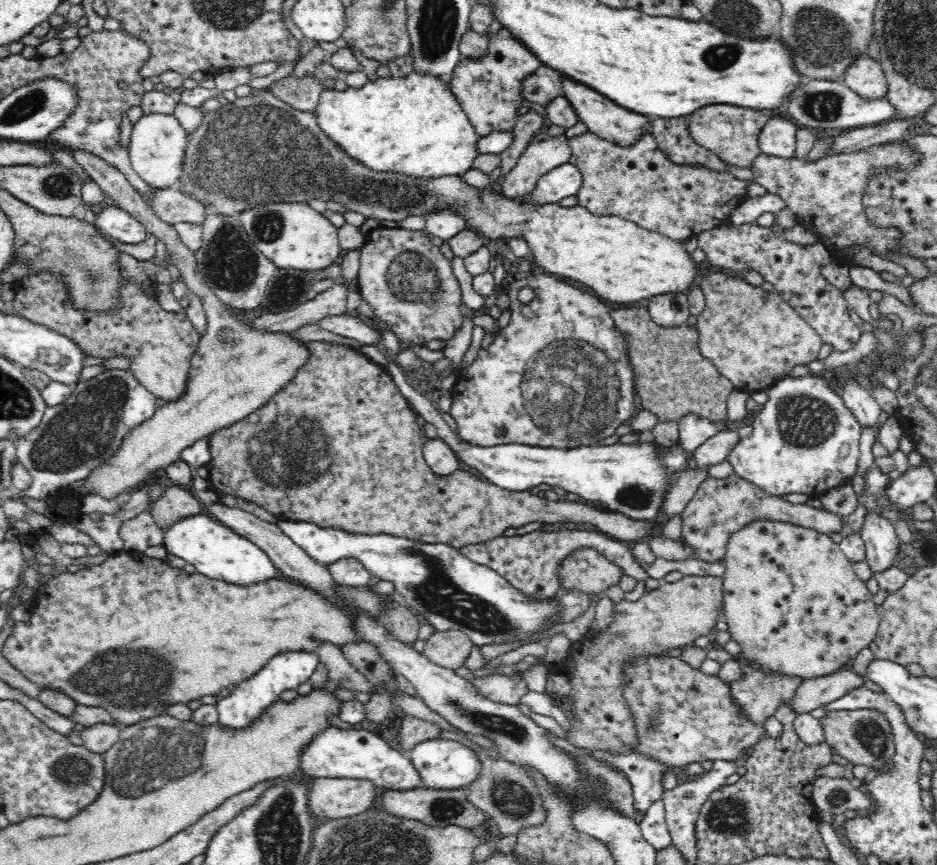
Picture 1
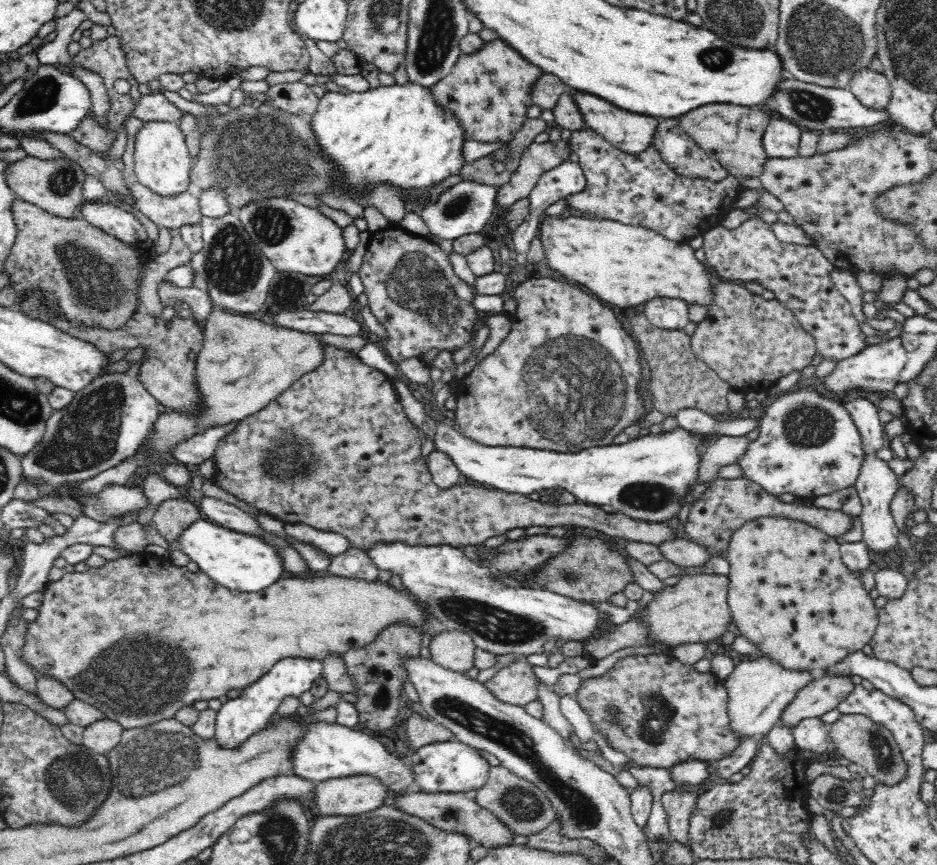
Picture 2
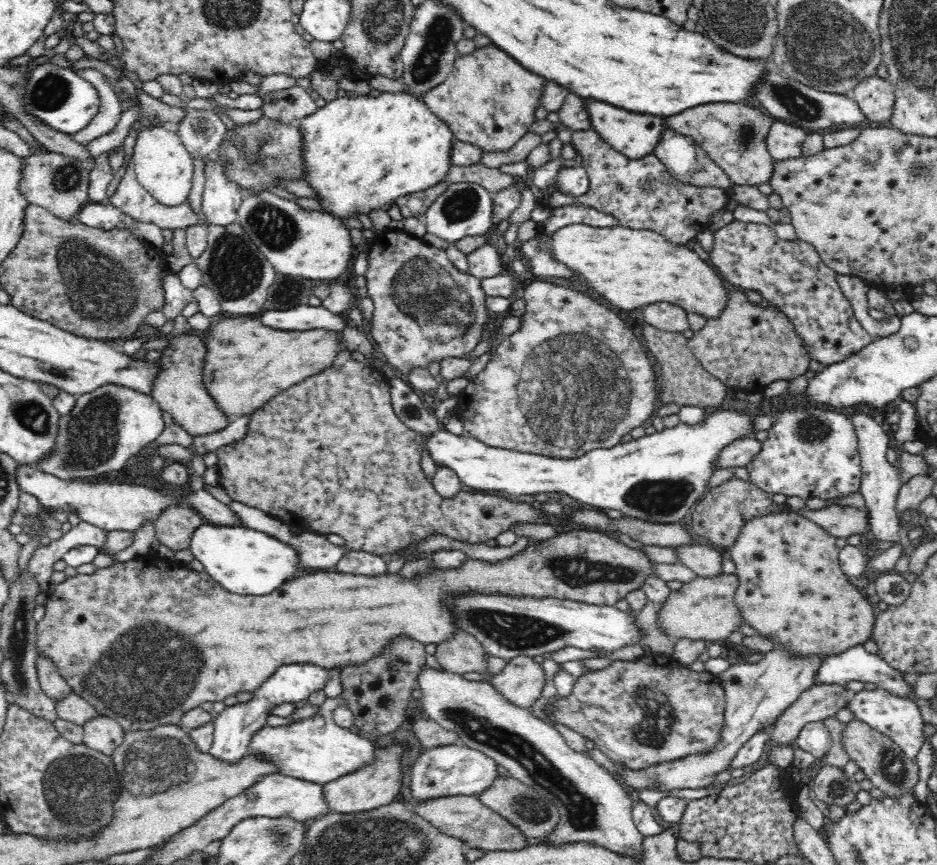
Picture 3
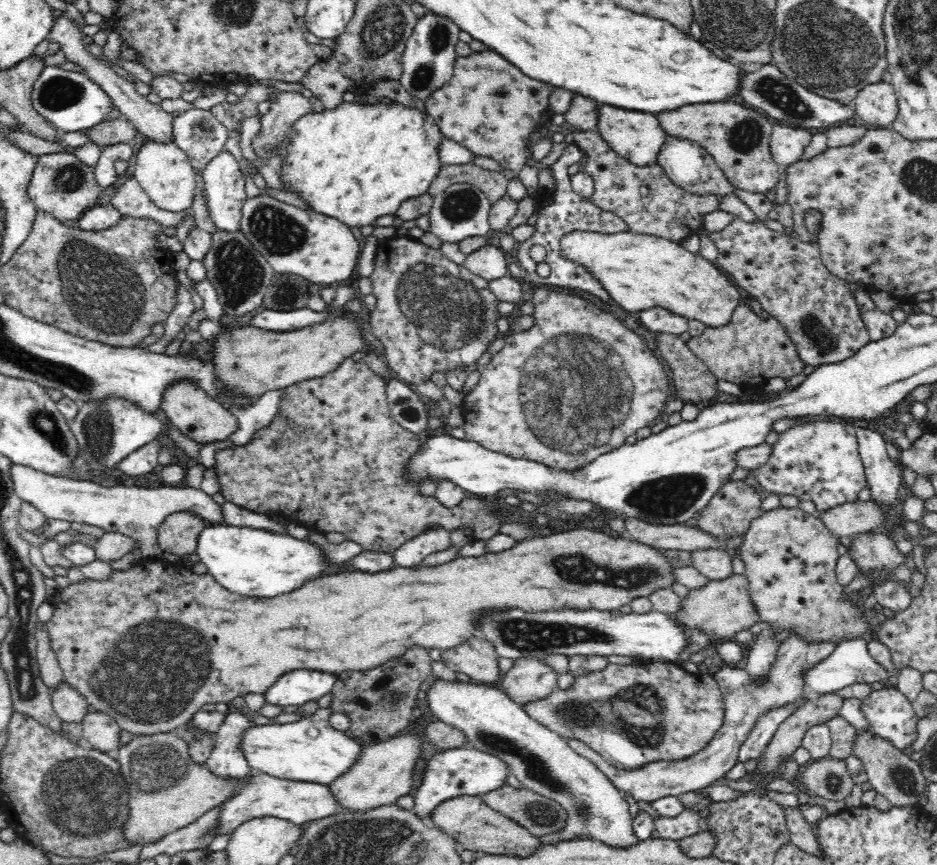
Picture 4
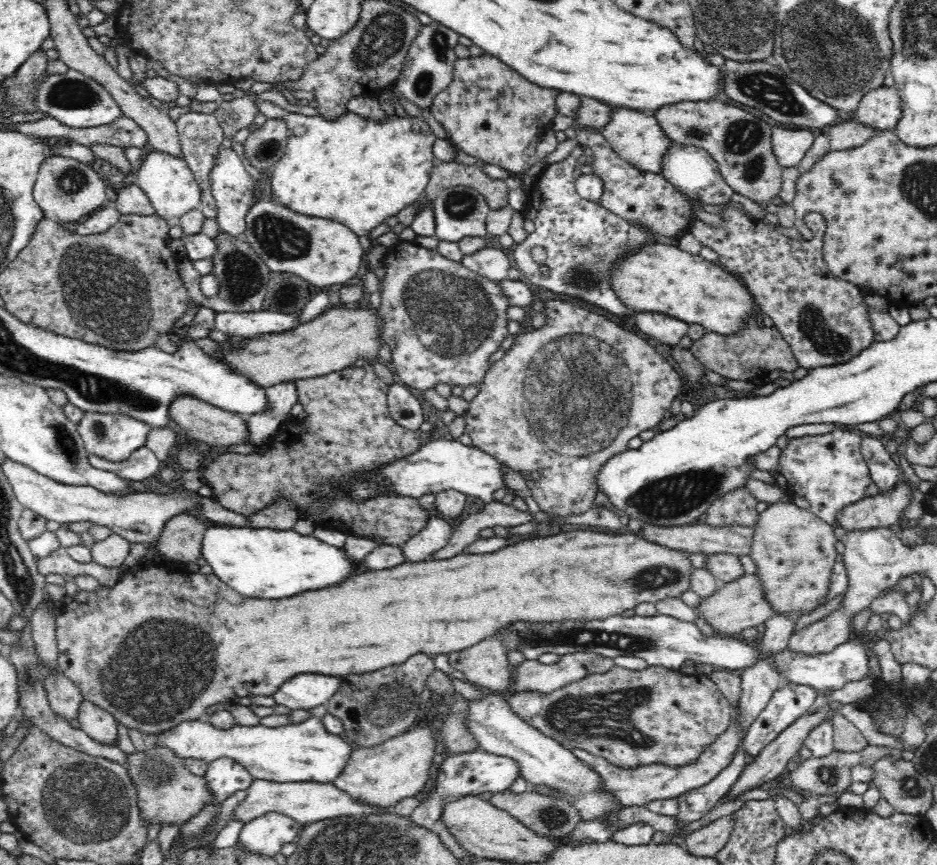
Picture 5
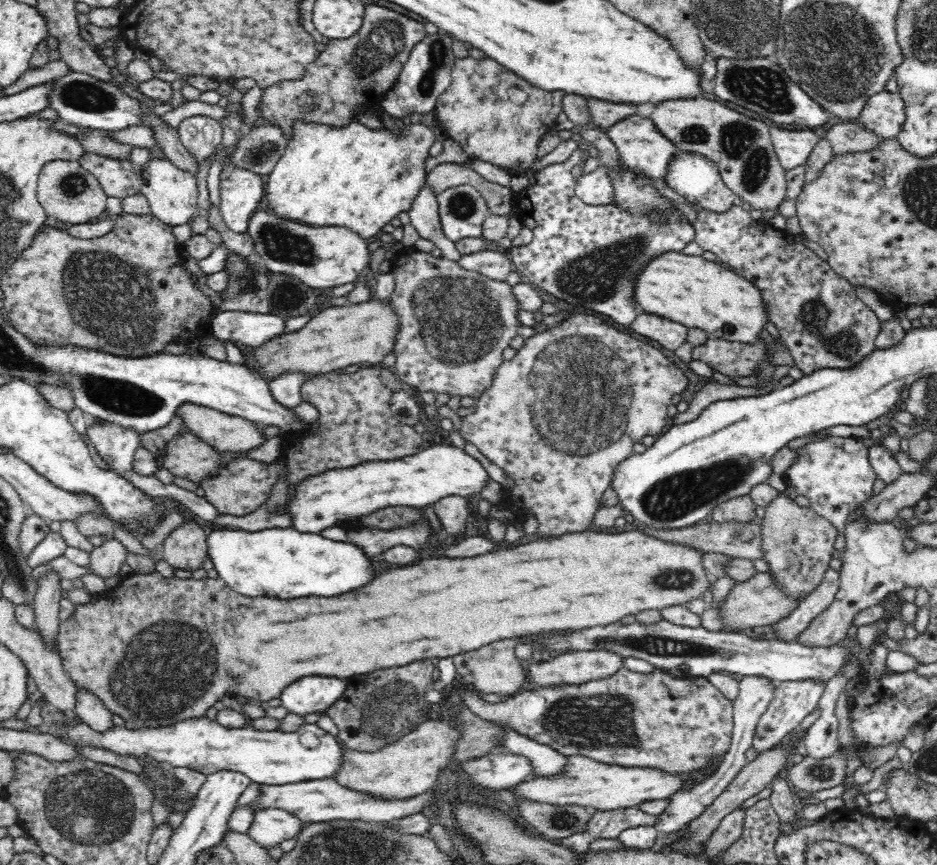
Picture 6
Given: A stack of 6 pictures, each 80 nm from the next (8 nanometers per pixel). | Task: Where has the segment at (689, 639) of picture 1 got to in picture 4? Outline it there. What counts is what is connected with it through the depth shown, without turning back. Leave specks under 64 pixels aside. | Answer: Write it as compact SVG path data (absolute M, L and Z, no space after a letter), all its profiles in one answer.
M734 574L727 579L710 581L699 590L690 590L688 596L682 598L681 611L674 617L690 630L699 628L704 631L712 640L734 637L737 632L746 631L760 622L750 589L746 574Z

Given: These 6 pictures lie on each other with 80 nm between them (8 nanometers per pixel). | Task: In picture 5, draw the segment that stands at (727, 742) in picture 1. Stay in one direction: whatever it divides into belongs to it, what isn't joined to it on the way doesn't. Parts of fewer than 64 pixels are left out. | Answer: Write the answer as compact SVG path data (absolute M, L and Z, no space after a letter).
M616 665L607 673L587 676L550 693L512 692L506 695L506 703L522 721L538 729L542 735L558 741L564 748L584 750L622 768L656 763L676 768L698 760L726 732L733 712L730 701L722 695L716 683L708 679L707 674L652 666L634 671Z

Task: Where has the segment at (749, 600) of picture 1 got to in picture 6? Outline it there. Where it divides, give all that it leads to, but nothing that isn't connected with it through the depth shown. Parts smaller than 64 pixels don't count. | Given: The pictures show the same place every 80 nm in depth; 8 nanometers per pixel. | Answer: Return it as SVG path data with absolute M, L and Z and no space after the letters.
M779 493L766 508L761 523L762 549L764 560L770 564L771 572L778 580L781 589L795 598L806 598L820 584L823 574L834 552L837 529L824 517L815 514L810 508L803 510L792 498Z

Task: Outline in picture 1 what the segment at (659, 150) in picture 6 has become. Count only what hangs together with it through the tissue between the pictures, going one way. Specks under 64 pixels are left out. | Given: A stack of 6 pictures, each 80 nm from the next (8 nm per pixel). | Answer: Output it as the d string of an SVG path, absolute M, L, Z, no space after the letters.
M562 77L563 95L571 102L580 121L584 122L587 130L614 143L620 147L636 144L646 133L650 133L650 120L626 108L620 108L614 102L608 102L602 94L594 92L584 84L576 84L574 80Z

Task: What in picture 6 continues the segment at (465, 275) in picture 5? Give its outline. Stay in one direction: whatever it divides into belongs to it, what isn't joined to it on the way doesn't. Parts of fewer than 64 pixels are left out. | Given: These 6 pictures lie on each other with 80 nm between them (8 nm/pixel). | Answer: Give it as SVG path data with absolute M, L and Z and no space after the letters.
M406 248L406 252L400 253L396 258L392 259L392 262L394 264L393 272L396 278L396 288L388 299L393 309L400 316L402 326L398 342L396 342L393 350L393 354L396 355L396 364L392 370L402 382L406 382L406 384L421 392L448 394L450 398L459 396L460 399L470 396L474 402L478 402L480 395L491 387L497 368L506 361L502 356L502 352L510 347L511 340L519 335L518 330L524 325L521 324L518 318L521 308L517 298L514 296L513 286L506 283L506 281L495 281L478 272L464 270L455 260L446 259L436 252L424 253L416 251L414 248Z

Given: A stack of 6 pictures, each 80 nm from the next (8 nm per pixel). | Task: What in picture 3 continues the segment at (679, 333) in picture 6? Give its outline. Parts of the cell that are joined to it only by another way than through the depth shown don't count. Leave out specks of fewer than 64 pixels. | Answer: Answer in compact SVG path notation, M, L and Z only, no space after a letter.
M666 302L646 305L642 310L642 318L645 323L661 331L682 333L689 328L686 311Z

